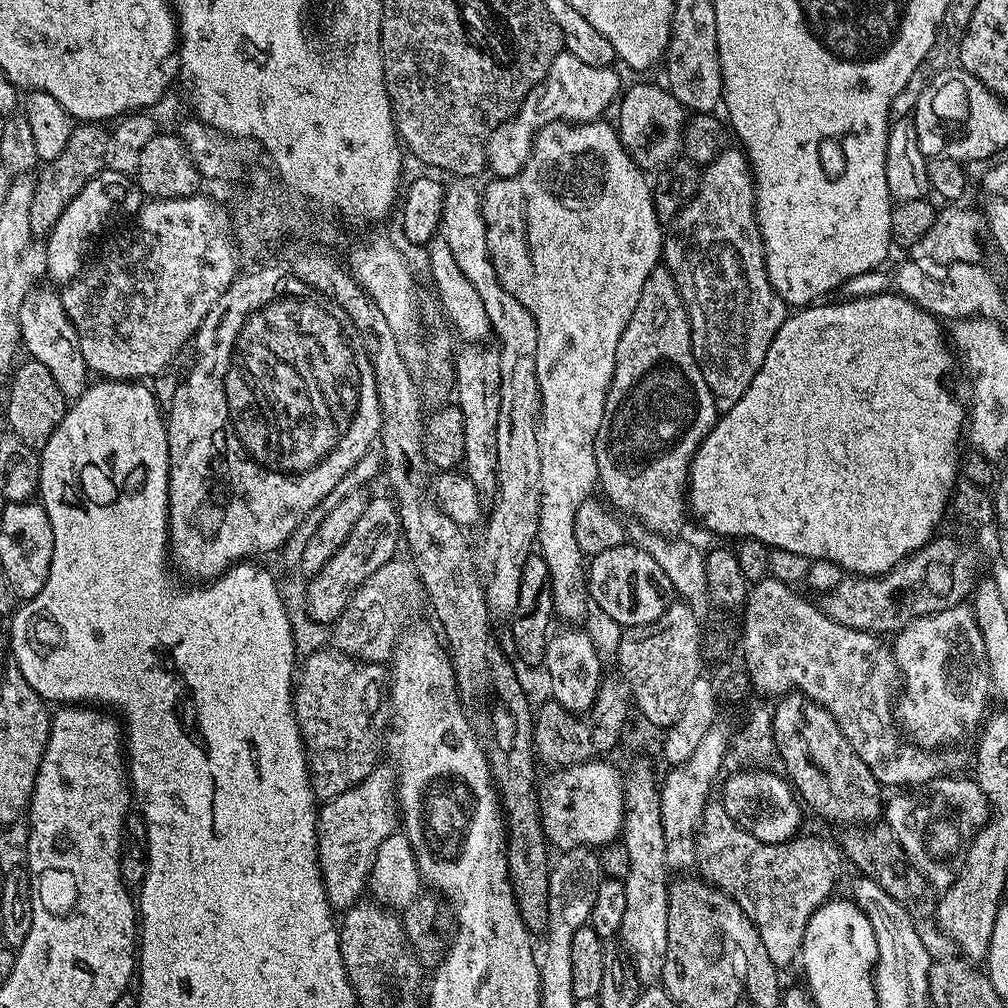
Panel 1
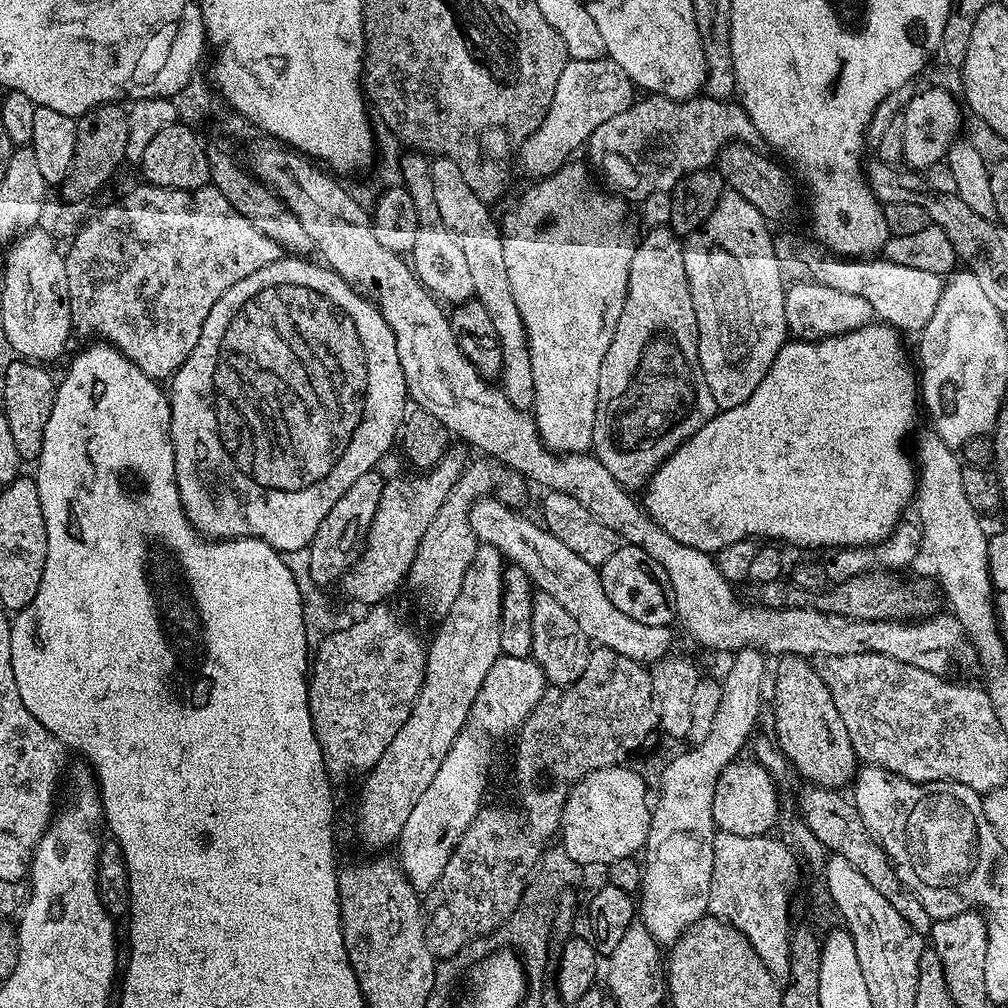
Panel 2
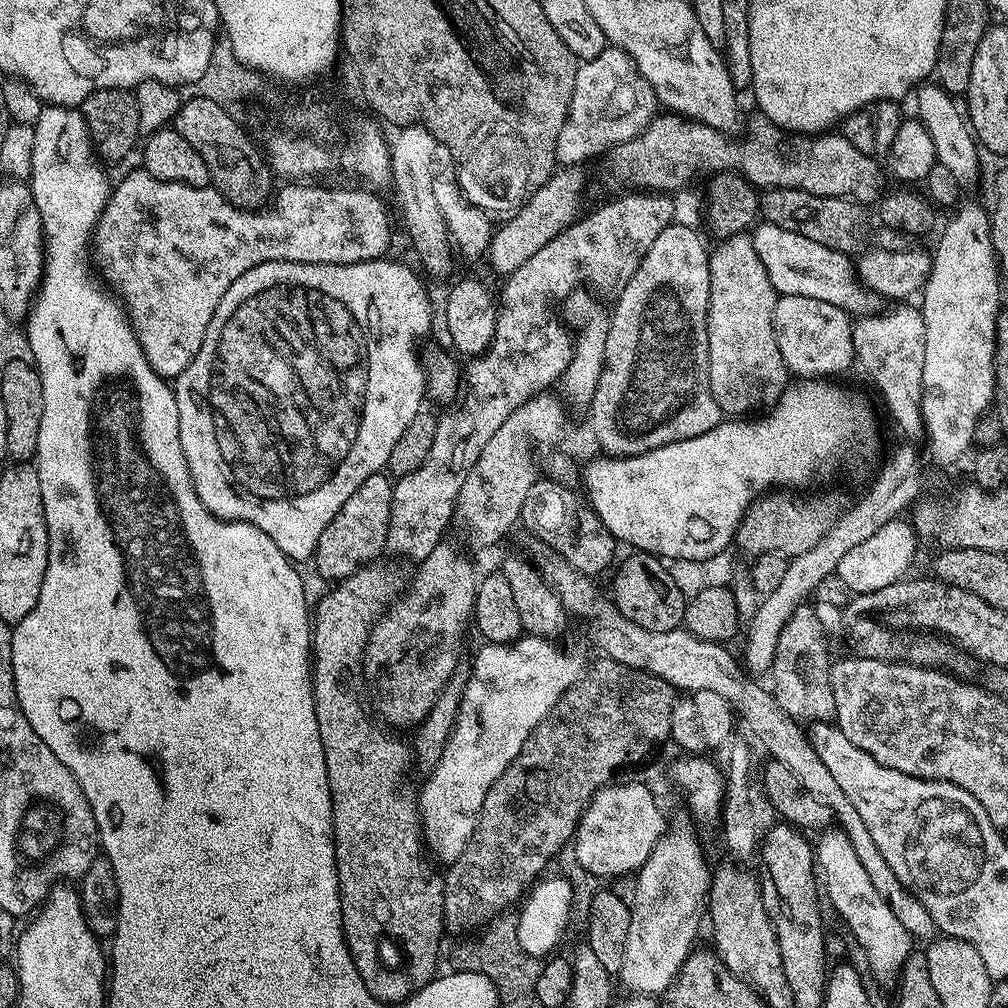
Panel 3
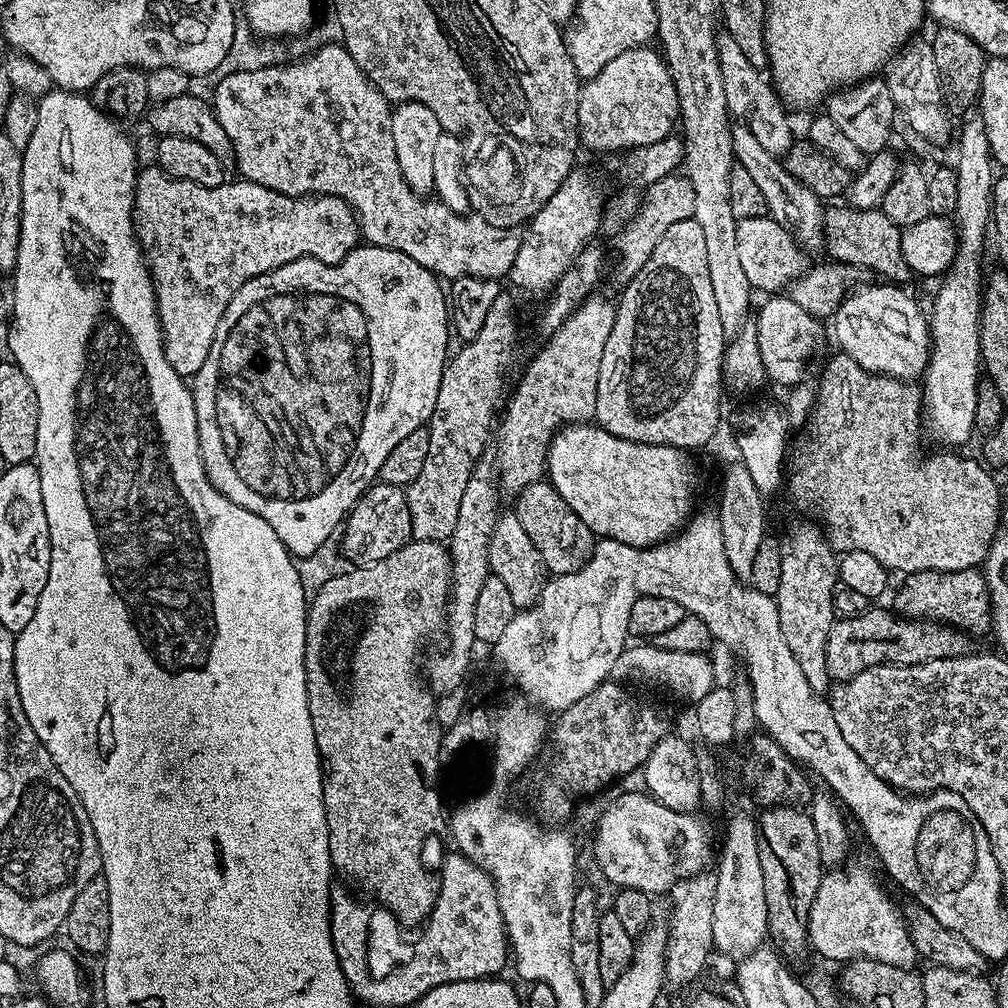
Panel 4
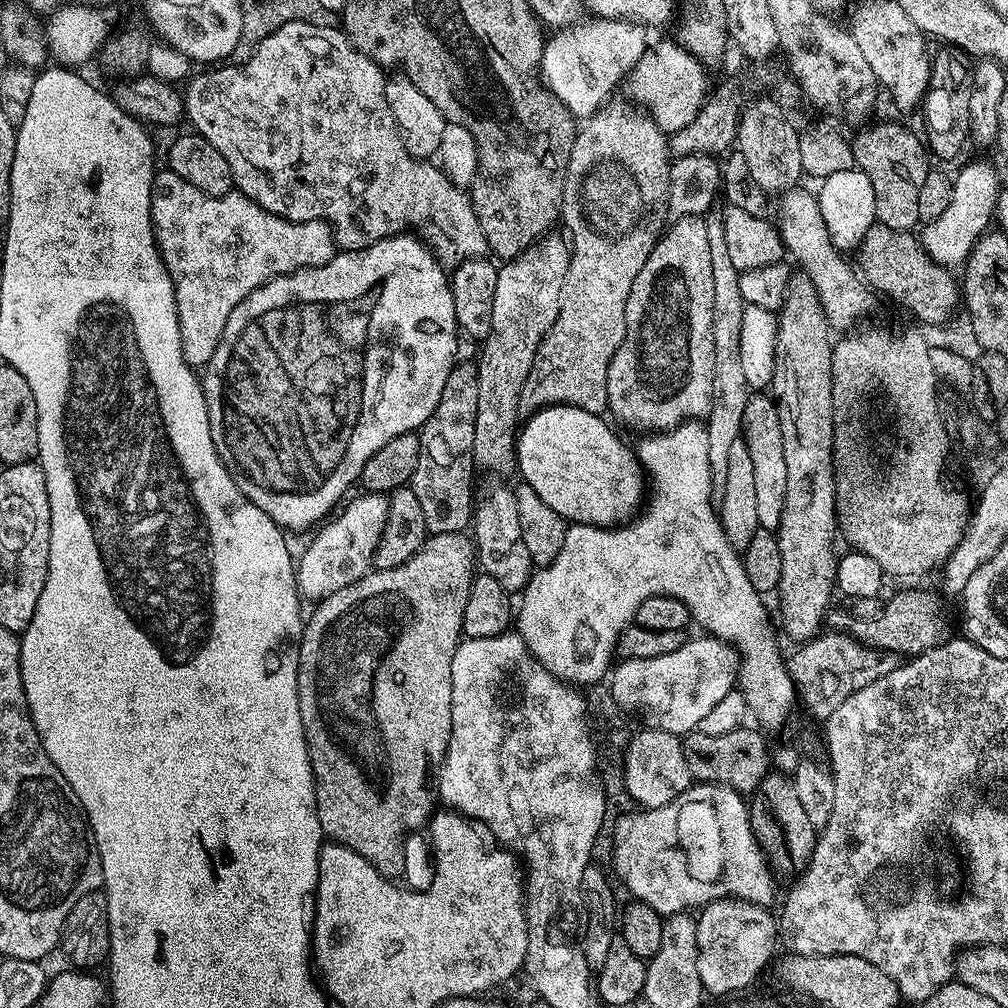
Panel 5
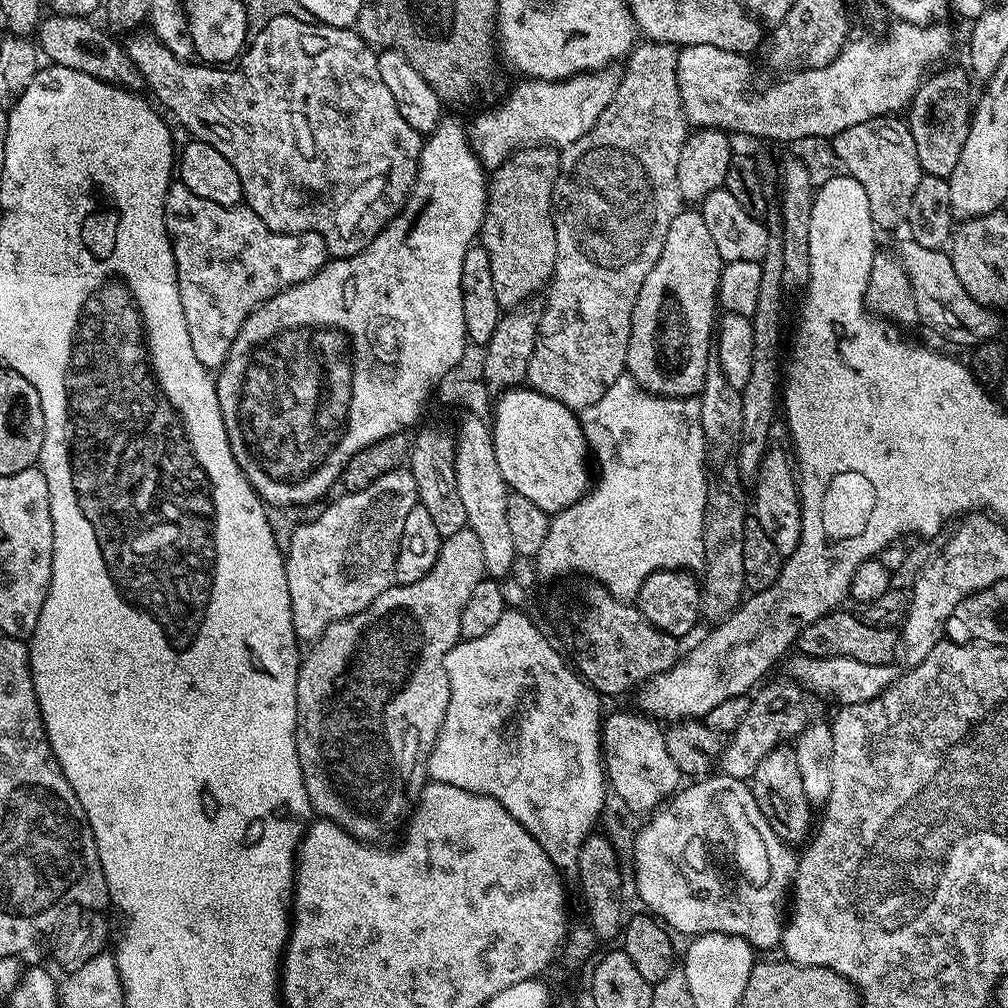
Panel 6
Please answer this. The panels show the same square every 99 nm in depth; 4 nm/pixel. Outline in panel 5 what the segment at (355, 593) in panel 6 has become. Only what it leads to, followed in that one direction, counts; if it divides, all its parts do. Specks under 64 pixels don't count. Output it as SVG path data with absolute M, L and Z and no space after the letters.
M379 492L361 495L357 500L349 499L319 529L321 532L309 542L308 549L301 556L299 553L296 564L296 586L301 597L308 599L309 596L312 602L319 602L324 597L358 582L373 571L376 547L388 521L390 500L387 495Z

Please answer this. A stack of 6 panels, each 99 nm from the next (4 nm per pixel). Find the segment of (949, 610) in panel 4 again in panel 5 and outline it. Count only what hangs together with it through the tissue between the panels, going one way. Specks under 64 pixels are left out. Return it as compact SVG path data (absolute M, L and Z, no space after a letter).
M908 588L905 592L894 593L886 600L882 614L878 614L878 618L873 620L863 620L853 616L848 610L832 610L826 617L826 624L829 629L846 632L863 644L885 652L895 652L904 658L915 658L938 644L938 640L932 637L932 631L936 628L936 600L920 588Z

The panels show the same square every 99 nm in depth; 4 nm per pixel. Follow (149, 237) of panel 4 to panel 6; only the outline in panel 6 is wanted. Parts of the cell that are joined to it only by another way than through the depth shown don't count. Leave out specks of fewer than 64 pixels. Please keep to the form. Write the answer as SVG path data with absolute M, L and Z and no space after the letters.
M179 182L168 185L164 221L168 237L172 240L182 314L186 314L186 330L190 330L190 342L198 362L210 370L218 370L226 363L230 346L234 338L238 338L238 330L242 330L246 318L259 304L266 303L287 288L306 282L318 274L330 259L326 242L318 233L271 232L266 222L262 222L262 218L258 218L252 208L227 208L218 206L218 202L206 202L206 198L198 198L198 194Z

